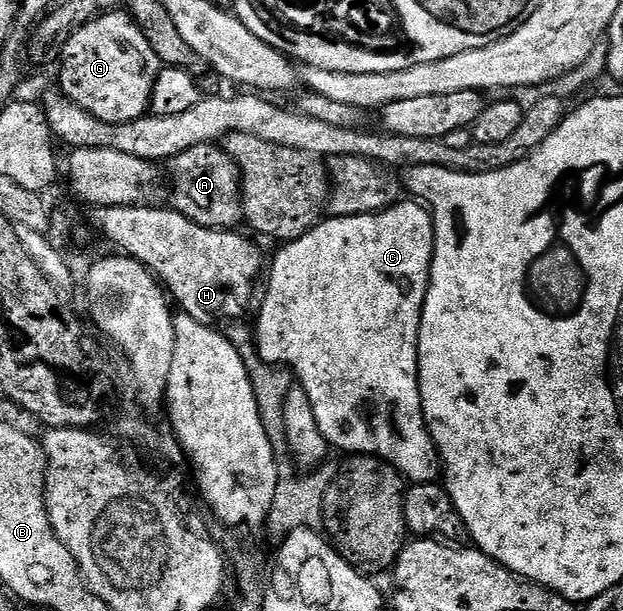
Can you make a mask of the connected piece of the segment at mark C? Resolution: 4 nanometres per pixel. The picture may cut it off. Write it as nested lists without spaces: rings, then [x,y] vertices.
[[[401,200],[396,206],[390,206],[380,214],[362,214],[348,218],[328,217],[320,221],[312,230],[306,230],[299,238],[280,245],[274,254],[275,259],[272,262],[270,259],[269,269],[265,274],[267,291],[264,292],[263,303],[259,306],[259,319],[256,320],[255,326],[253,324],[255,345],[259,347],[261,357],[268,360],[284,358],[288,362],[286,365],[290,373],[309,396],[309,404],[313,404],[313,416],[317,416],[317,428],[321,428],[328,447],[335,449],[336,446],[337,449],[344,450],[344,455],[347,456],[368,454],[385,460],[390,466],[397,468],[404,479],[411,484],[438,483],[441,478],[439,450],[427,431],[427,421],[423,415],[423,401],[419,391],[419,329],[423,305],[427,299],[427,289],[431,283],[431,265],[435,255],[435,219],[432,218],[430,209],[415,200]]]

